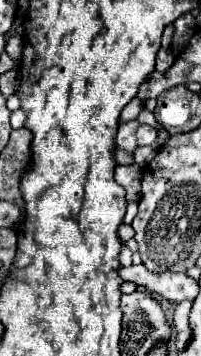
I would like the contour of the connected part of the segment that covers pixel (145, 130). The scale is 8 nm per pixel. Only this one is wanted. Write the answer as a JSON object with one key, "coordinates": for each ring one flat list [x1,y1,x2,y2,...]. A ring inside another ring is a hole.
{"coordinates":[[140,125,136,131,136,137,138,137,138,145,152,145,158,137,158,131,150,125]]}

